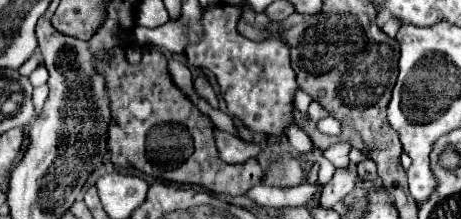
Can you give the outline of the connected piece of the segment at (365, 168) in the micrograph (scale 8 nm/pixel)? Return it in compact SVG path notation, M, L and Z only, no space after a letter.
M362 161L358 163L358 175L366 181L376 181L378 175L376 175L376 163L374 161Z

